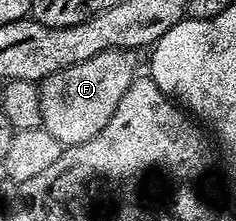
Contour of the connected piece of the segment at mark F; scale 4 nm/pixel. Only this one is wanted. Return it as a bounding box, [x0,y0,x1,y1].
[40,50,134,147]

